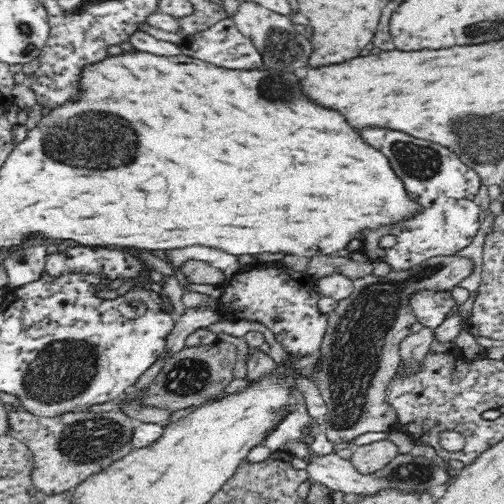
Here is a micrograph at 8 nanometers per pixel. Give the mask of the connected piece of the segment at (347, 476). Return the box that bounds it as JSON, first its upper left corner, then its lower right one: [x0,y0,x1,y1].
[284,440,452,498]

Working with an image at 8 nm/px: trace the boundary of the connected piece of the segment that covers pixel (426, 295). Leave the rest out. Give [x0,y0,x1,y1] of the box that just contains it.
[412,291,456,330]

